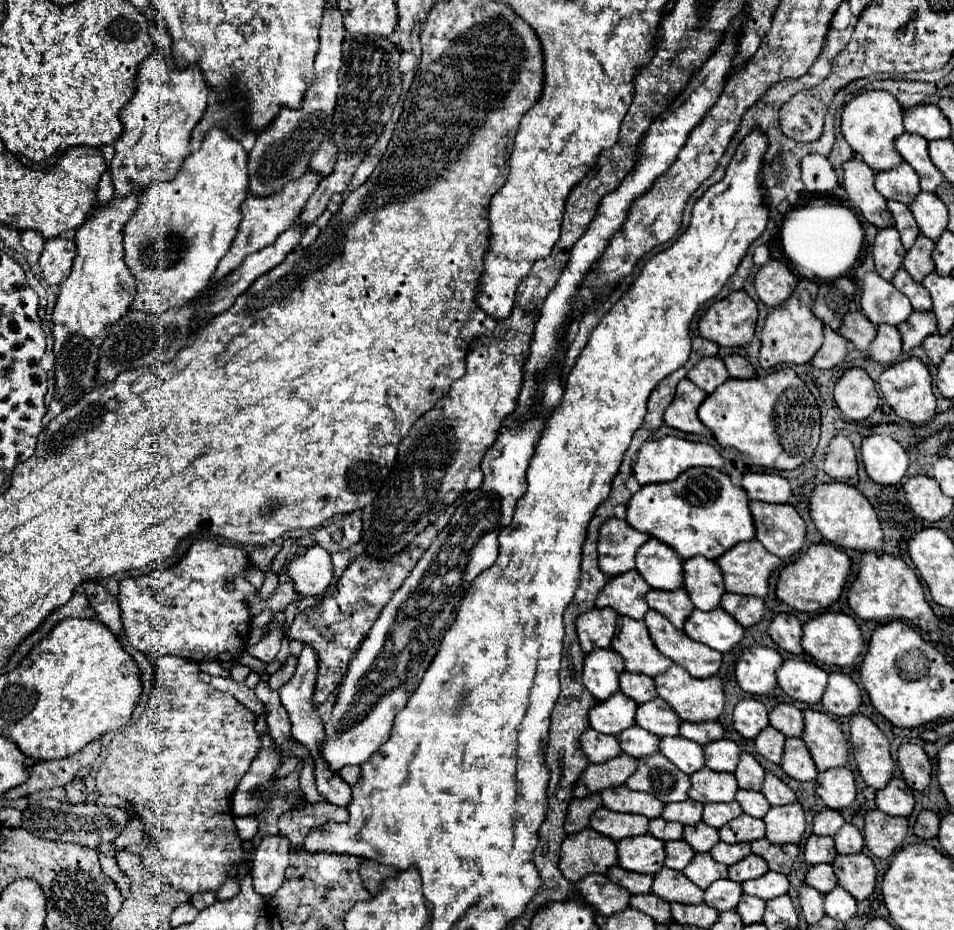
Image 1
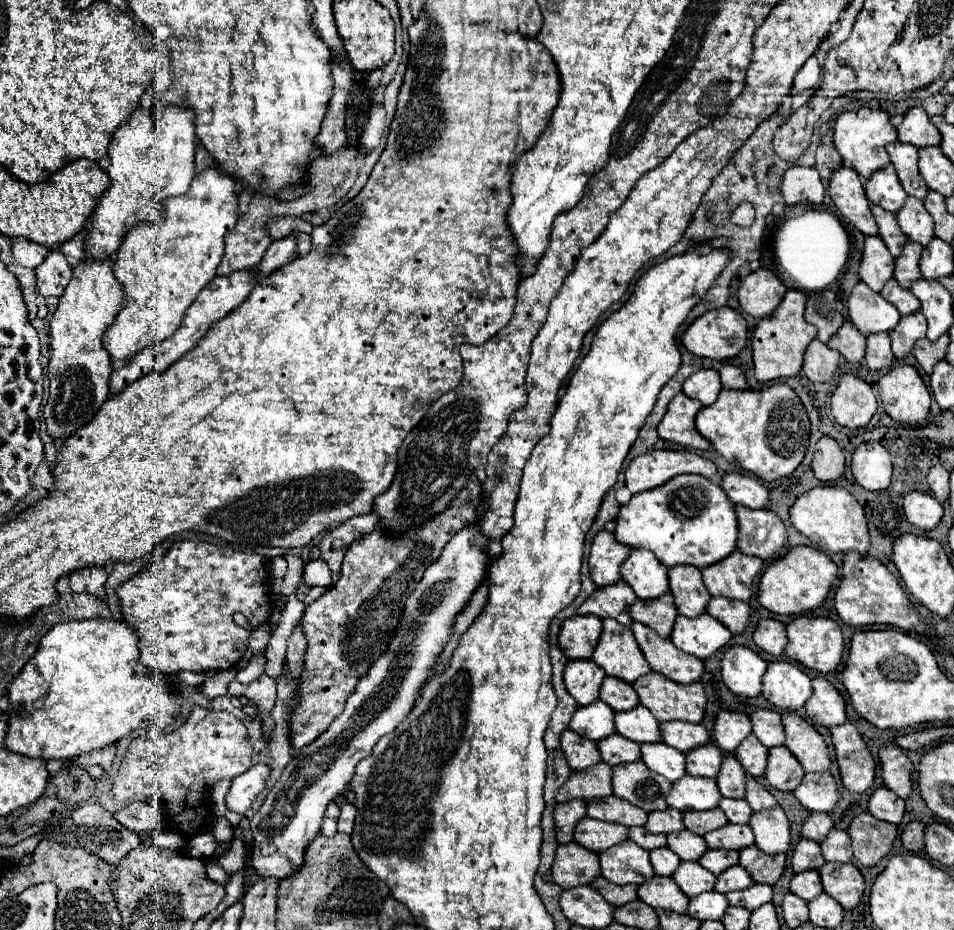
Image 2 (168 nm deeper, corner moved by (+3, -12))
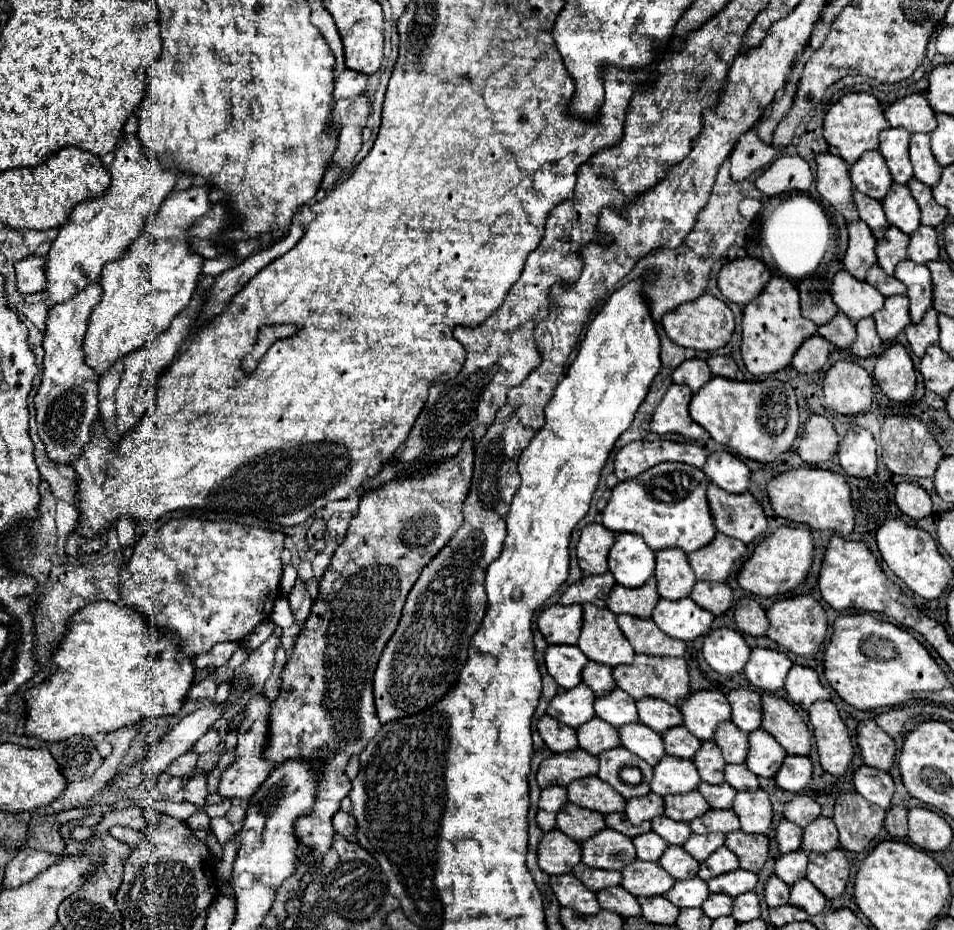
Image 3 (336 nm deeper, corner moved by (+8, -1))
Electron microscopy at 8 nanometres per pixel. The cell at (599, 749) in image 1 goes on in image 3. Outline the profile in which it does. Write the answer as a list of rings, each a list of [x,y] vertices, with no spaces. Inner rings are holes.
[[[547,714],[541,716],[541,720],[537,722],[537,730],[539,730],[539,736],[543,738],[543,742],[551,748],[551,752],[559,754],[559,752],[577,748],[577,732]]]

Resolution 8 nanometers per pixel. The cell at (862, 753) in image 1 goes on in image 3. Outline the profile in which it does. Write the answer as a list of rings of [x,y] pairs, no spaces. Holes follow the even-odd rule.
[[[831,700],[811,704],[809,722],[813,726],[821,768],[833,776],[841,776],[851,764],[853,746],[835,704]]]

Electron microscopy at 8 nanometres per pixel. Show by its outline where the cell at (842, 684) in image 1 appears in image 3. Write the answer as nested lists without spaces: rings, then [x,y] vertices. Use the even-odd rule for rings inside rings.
[[[795,666],[791,668],[791,672],[787,674],[785,680],[785,690],[789,694],[789,698],[799,704],[803,710],[807,710],[813,702],[817,700],[829,700],[829,692],[823,688],[823,684],[819,682],[819,676],[813,668],[807,666]]]

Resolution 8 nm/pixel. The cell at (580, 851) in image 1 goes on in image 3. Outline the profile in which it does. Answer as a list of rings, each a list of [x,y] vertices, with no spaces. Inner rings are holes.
[[[561,830],[547,832],[537,848],[537,864],[547,874],[571,872],[581,862],[581,848]]]

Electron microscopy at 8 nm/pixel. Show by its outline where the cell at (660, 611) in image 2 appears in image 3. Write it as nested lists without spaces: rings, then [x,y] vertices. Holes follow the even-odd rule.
[[[649,578],[639,588],[625,588],[615,584],[611,596],[607,598],[607,608],[615,614],[631,614],[639,618],[651,618],[651,610],[659,602],[659,592],[655,586],[655,578]]]

